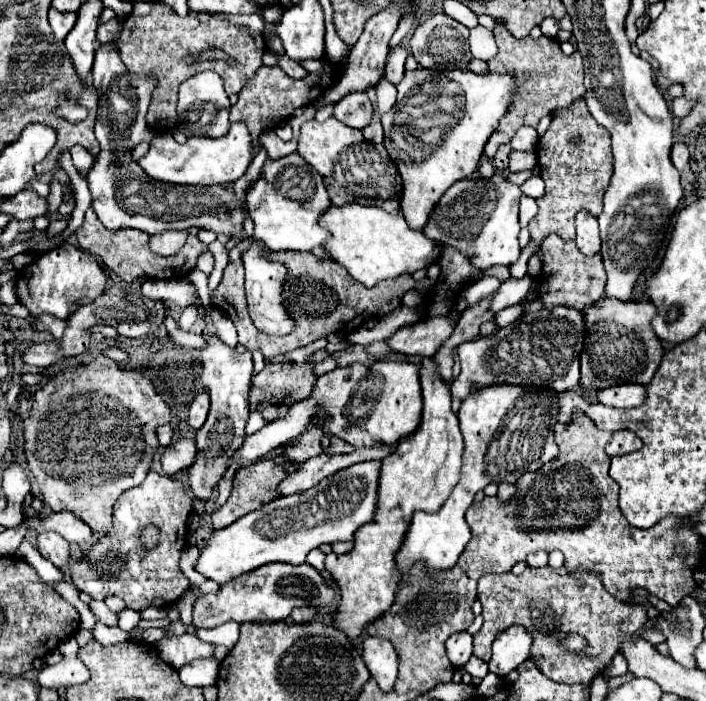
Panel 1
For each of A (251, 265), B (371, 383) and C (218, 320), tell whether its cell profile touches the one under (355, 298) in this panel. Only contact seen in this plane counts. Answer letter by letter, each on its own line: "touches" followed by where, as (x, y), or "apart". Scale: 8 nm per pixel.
A: touches (281, 295)
B: apart
C: touches (228, 318)

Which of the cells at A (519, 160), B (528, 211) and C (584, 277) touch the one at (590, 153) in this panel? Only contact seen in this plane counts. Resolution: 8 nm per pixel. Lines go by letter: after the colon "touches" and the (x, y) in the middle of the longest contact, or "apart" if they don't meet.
A: touches (536, 157)
B: touches (535, 213)
C: touches (558, 236)

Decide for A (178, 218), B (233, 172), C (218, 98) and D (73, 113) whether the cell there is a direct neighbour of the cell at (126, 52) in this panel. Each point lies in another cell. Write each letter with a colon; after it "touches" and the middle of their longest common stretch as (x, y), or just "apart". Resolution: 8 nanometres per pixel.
A: touches (149, 104)
B: touches (162, 133)
C: touches (189, 78)
D: apart

